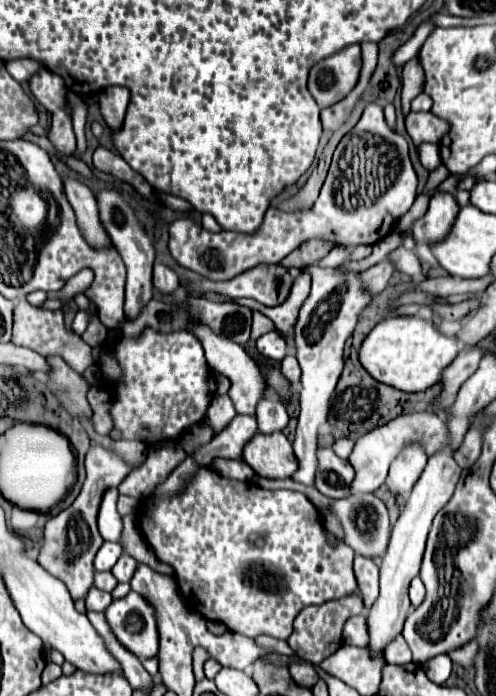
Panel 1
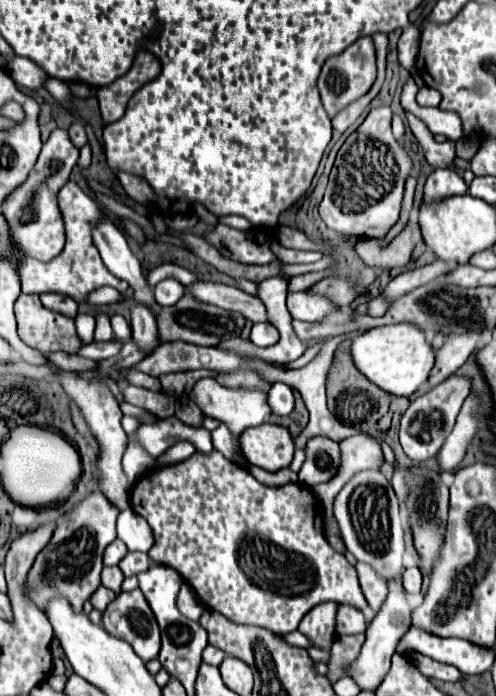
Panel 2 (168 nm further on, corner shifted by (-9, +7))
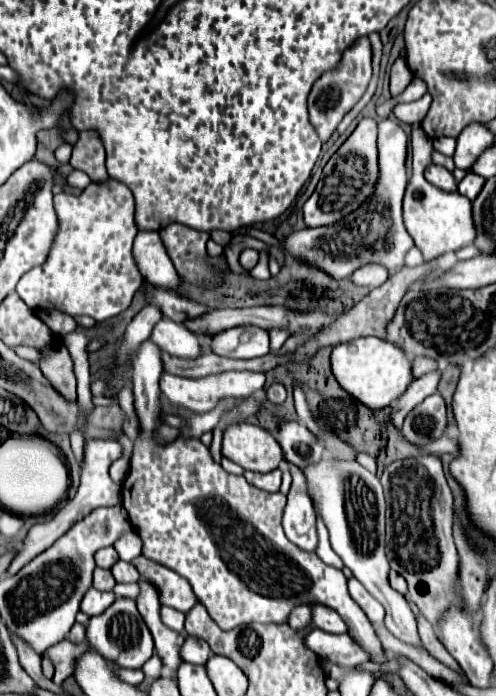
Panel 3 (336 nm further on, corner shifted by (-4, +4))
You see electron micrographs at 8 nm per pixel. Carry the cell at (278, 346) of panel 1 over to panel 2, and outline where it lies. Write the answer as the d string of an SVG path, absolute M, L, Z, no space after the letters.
M255 323L251 327L251 335L249 339L259 345L259 347L269 347L269 345L275 345L277 339L279 339L279 331L271 325L271 323Z

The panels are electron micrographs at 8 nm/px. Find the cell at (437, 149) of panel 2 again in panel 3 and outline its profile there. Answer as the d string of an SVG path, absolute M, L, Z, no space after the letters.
M418 124L412 126L412 154L412 176L404 194L404 226L416 248L422 252L424 260L432 260L472 244L476 238L472 224L472 202L458 192L442 192L424 178L424 168L432 163L432 140L422 132Z

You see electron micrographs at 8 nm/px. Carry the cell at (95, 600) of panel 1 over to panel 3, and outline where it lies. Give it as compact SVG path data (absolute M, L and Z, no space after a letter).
M90 588L84 598L82 598L82 604L80 604L80 610L88 616L98 616L102 614L112 602L116 600L116 596L112 592L100 592L100 590L94 590Z

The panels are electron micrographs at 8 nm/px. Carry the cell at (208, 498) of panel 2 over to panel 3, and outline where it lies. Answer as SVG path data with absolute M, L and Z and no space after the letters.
M148 340L148 342L142 344L142 348L140 348L140 352L136 354L134 364L132 364L134 406L136 406L136 416L140 418L140 438L136 438L136 442L134 442L134 452L132 452L132 458L130 458L130 472L128 472L128 476L126 476L124 484L122 484L122 486L126 486L126 488L122 488L122 504L124 504L124 508L126 508L128 514L130 514L130 522L132 522L134 530L136 530L138 536L142 538L142 544L144 544L144 546L142 546L142 554L144 554L146 558L150 558L150 560L154 560L154 562L158 562L158 564L162 564L162 566L166 566L166 568L178 572L180 576L184 576L184 578L190 582L190 586L192 586L192 590L194 590L198 602L202 602L202 604L206 606L208 614L214 618L214 622L216 622L222 630L230 630L230 628L234 628L234 626L238 626L238 624L248 624L248 622L276 622L276 624L288 622L288 614L292 612L292 608L296 608L296 606L300 606L300 604L324 604L324 606L336 610L336 612L340 614L340 618L344 618L344 622L346 622L346 626L348 626L348 634L354 638L354 642L356 642L358 646L362 646L364 650L368 650L368 654L372 654L372 662L376 662L376 664L380 664L380 666L386 664L388 658L380 658L382 644L380 644L378 636L374 634L374 628L372 628L370 620L366 618L366 614L362 612L362 608L350 598L348 586L346 586L346 576L342 574L342 570L324 564L324 562L322 562L316 554L312 554L312 552L300 550L296 544L292 544L292 542L284 536L284 530L282 530L282 512L284 512L284 506L286 506L286 496L284 496L284 494L280 494L280 492L274 492L274 494L272 494L272 492L264 492L264 490L260 490L260 488L248 484L244 476L228 474L220 464L216 464L216 462L212 460L208 448L206 448L198 438L176 438L176 440L170 442L170 444L156 444L154 432L156 432L156 428L162 424L162 416L164 416L162 402L160 402L160 400L162 400L162 392L160 392L160 386L158 386L160 374L162 374L160 350L158 350L158 346L156 346L154 342Z

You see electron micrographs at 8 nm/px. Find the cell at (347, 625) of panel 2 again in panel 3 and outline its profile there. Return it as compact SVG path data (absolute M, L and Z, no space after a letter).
M312 606L312 622L316 628L330 632L330 634L344 634L346 632L346 624L340 618L340 614L336 614L332 608L328 606Z

